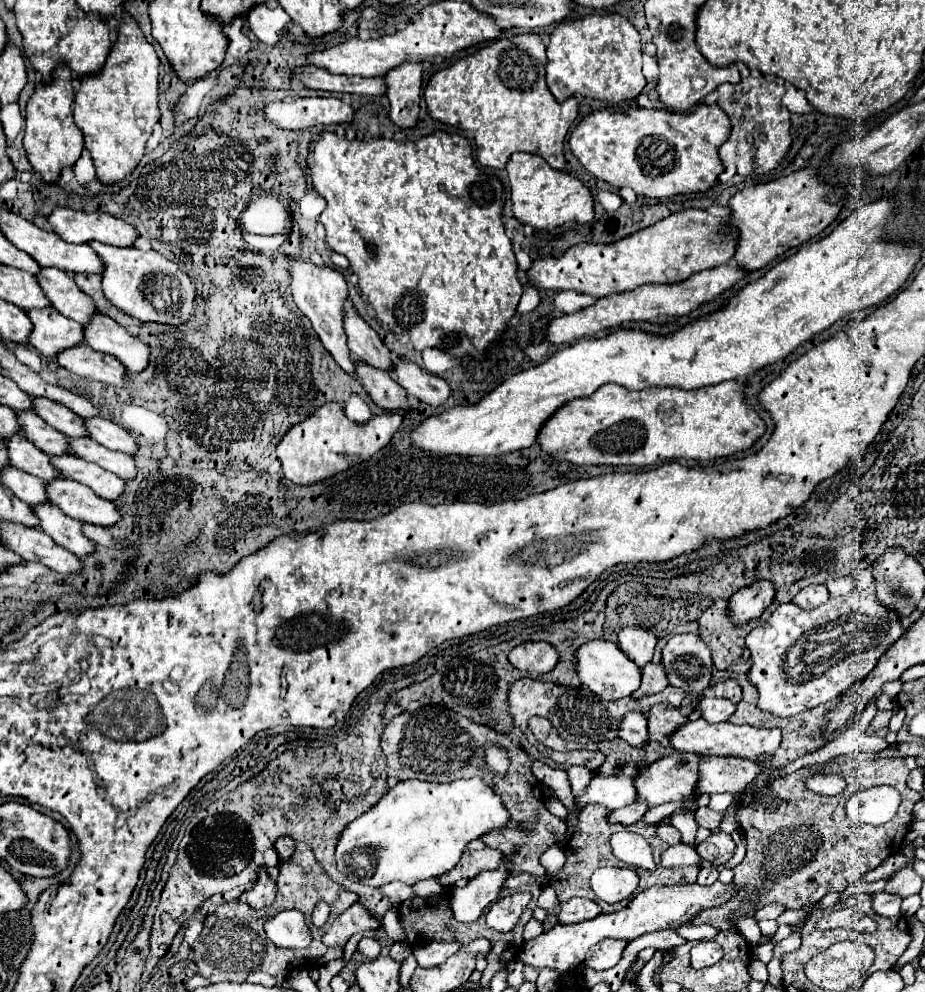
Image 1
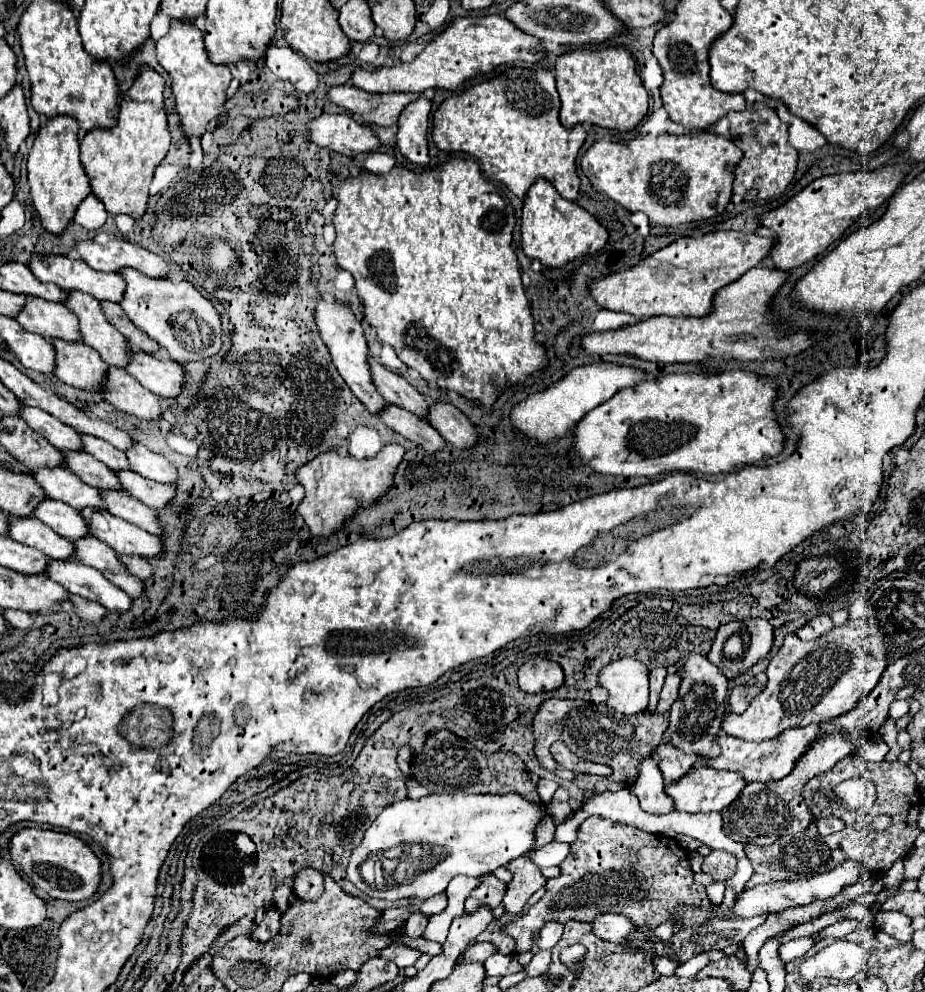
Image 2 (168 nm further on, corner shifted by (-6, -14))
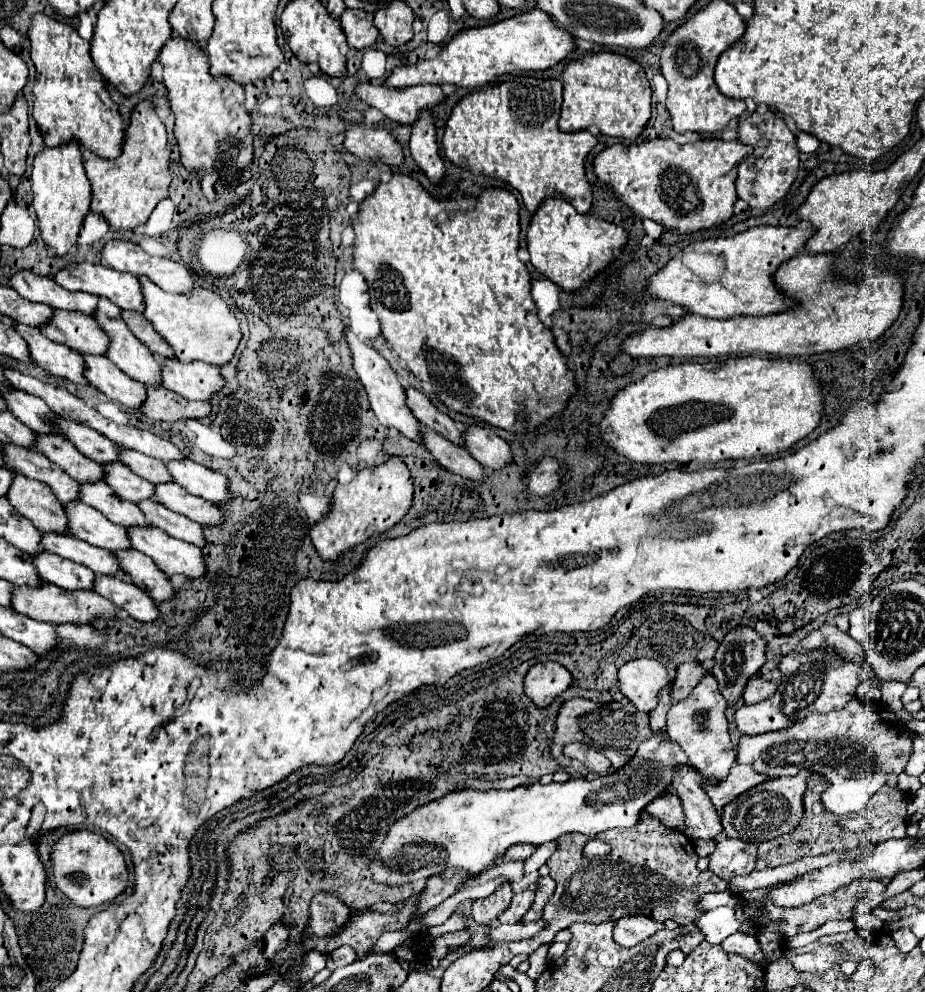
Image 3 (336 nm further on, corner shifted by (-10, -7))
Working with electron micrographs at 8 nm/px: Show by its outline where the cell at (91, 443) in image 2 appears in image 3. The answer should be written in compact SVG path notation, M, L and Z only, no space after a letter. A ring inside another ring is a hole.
M116 446L118 452L120 452L120 460L122 464L126 464L134 474L150 480L152 484L158 484L158 482L170 482L170 474L166 472L166 466L164 462L160 460L154 460L150 456L144 456L136 450L128 450L128 448L120 448Z

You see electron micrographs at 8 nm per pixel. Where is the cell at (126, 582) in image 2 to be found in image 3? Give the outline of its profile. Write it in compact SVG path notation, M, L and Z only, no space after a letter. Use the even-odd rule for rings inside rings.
M128 548L128 550L112 552L112 554L116 556L124 576L132 584L136 584L140 590L144 590L148 596L152 596L152 600L162 602L176 594L174 586L168 582L166 574L162 570L158 570L156 564L148 556L142 556L142 552Z

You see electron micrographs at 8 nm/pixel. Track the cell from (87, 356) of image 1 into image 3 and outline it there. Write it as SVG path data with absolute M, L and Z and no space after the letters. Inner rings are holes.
M146 386L146 400L140 410L152 420L176 422L180 418L202 418L210 414L210 402L186 400L164 386Z

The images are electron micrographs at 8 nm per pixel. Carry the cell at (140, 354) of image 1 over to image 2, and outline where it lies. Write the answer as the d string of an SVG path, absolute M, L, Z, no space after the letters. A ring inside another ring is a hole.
M136 353L126 371L136 377L148 391L160 397L178 397L182 393L186 371L182 365L170 359L158 359L148 353Z

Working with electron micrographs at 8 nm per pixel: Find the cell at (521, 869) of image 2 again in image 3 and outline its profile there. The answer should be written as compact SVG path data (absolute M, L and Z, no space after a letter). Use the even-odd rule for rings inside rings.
M538 882L530 884L524 892L516 894L516 896L512 898L510 906L498 916L498 920L500 920L502 924L516 924L516 922L528 912L528 908L532 906L534 896L536 896L536 890L538 890Z

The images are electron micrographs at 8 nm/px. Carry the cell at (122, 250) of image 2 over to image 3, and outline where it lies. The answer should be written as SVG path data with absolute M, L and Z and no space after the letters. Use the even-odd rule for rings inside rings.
M114 238L104 244L100 256L102 264L120 272L130 272L134 276L148 276L154 284L158 284L166 292L186 294L190 292L190 288L194 288L190 272L180 262L174 262L170 258L150 256L136 242Z

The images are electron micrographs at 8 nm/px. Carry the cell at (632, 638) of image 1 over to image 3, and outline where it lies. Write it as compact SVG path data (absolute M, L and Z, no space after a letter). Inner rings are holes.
M664 686L658 694L658 706L650 712L654 738L640 744L634 760L616 774L592 782L578 778L564 784L532 784L512 790L458 790L418 806L390 824L380 850L368 862L372 880L388 886L402 886L438 876L448 868L480 874L516 844L542 846L568 832L594 836L610 828L634 826L644 806L670 788L674 778L672 768L676 764L688 764L686 754L658 734L658 730L666 726L666 712L670 706L670 686Z

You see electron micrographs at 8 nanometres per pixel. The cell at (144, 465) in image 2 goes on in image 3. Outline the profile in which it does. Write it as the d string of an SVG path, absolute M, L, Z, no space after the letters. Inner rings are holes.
M190 458L170 460L170 462L166 462L166 468L168 468L172 480L178 482L180 486L184 486L190 494L202 496L214 504L226 502L232 496L228 478L224 474L212 472L212 470L192 462Z

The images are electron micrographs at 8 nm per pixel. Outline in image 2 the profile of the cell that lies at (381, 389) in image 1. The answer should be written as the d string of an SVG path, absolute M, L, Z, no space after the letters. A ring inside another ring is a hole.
M388 405L382 413L380 413L382 423L386 423L390 429L394 429L396 433L400 433L404 439L414 441L416 445L420 445L422 449L426 449L428 453L436 453L442 451L446 447L446 441L442 439L442 435L428 423L422 423L416 415L408 413L402 407L396 405Z

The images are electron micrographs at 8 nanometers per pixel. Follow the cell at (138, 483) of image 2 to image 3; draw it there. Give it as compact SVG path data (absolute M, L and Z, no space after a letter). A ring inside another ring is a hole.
M174 482L154 484L154 498L166 508L184 514L200 524L218 524L222 520L222 512L216 504L186 492L186 488Z

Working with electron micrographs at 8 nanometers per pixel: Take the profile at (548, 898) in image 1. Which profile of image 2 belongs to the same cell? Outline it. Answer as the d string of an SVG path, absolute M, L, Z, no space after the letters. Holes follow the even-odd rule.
M546 923L540 931L538 949L554 949L554 945L560 941L564 927L560 923Z

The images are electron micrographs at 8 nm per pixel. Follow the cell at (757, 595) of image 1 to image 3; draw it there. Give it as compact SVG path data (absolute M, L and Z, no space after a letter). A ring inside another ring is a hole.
M738 626L724 636L724 640L720 642L720 646L716 650L714 660L716 660L716 664L714 664L712 672L720 682L720 692L726 696L728 706L732 706L742 696L742 690L744 690L748 678L754 672L758 672L760 666L766 662L766 640L754 628Z

